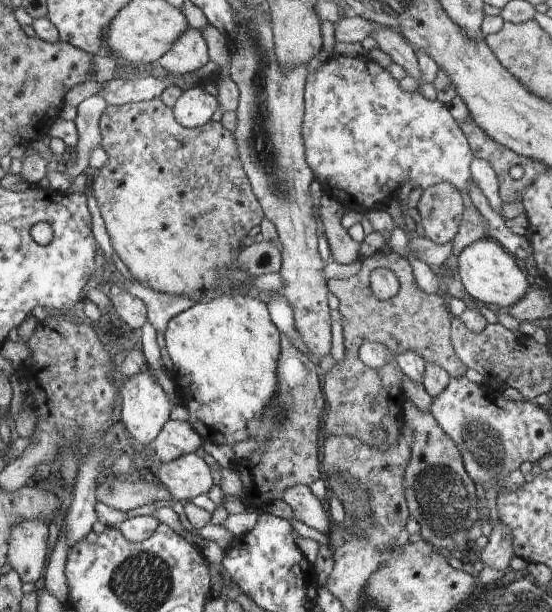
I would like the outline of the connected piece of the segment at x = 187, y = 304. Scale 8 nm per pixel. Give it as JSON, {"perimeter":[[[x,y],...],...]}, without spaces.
{"perimeter":[[[117,270],[108,272],[111,275],[111,282],[118,285],[123,291],[140,297],[146,303],[147,323],[156,330],[156,333],[163,335],[167,324],[178,313],[189,309],[195,301],[190,296],[176,296],[175,294],[164,294],[146,288],[143,284],[135,281],[131,285],[124,285],[117,276]]]}

